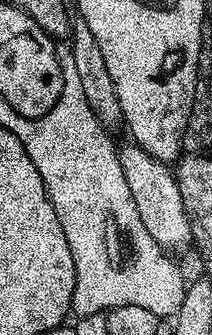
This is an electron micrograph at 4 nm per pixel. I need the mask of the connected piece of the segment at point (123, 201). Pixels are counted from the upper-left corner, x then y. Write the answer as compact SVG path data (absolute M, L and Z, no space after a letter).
M72 71L72 87L68 87L68 99L59 99L58 102L54 105L54 109L50 109L50 113L46 113L43 118L34 118L34 119L21 119L19 122L19 128L21 134L24 134L24 140L22 140L22 149L26 149L26 153L30 157L30 161L34 161L34 169L38 169L38 173L42 177L44 182L44 188L48 190L48 199L54 205L54 213L58 213L58 221L62 225L62 233L66 233L66 245L70 245L70 257L74 257L74 273L76 274L76 284L74 285L74 297L72 298L72 311L75 314L80 315L96 315L99 316L101 313L107 313L113 311L118 305L138 305L141 309L150 309L150 313L161 317L172 317L175 316L177 309L182 305L182 297L184 296L184 289L186 286L186 278L180 272L180 267L175 258L169 252L165 251L163 247L157 245L154 241L154 237L150 237L150 232L146 230L146 225L142 225L142 217L138 217L138 209L134 205L134 199L130 197L130 189L126 186L126 176L122 174L122 165L120 164L120 157L118 154L117 144L112 144L112 139L109 132L100 124L98 117L94 117L94 109L90 109L90 104L86 102L86 93L82 93L82 85L78 78L77 71Z

